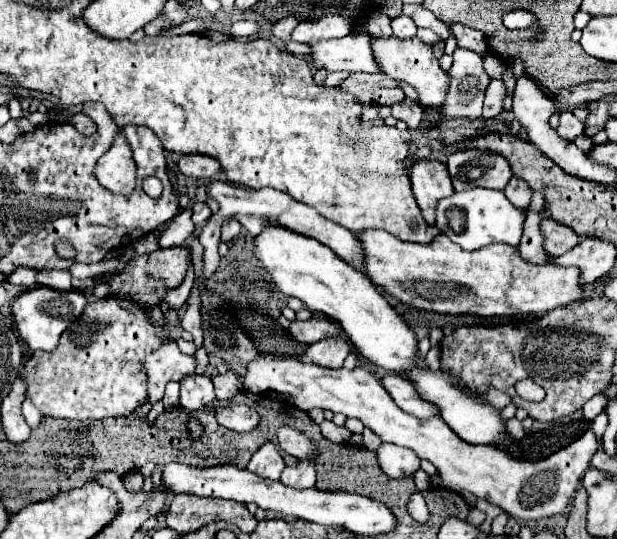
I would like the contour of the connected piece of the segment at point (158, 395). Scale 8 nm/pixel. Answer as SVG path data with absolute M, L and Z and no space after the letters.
M173 340L157 348L153 354L149 354L143 364L147 374L147 392L151 396L149 402L155 404L157 400L161 400L165 384L171 380L179 382L183 376L193 374L195 366L197 366L195 356L187 356L179 352Z

